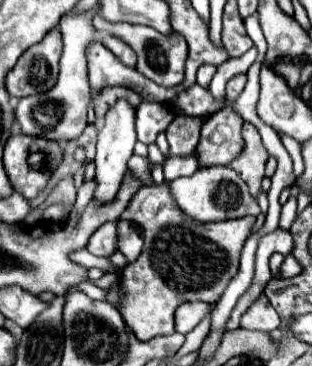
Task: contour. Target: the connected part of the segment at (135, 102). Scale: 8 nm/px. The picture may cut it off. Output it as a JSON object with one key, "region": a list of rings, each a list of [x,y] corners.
{"region":[[[110,87],[110,89],[104,89],[100,91],[98,95],[92,97],[92,105],[94,105],[94,111],[96,111],[96,117],[104,117],[106,111],[118,101],[118,99],[126,99],[132,107],[138,107],[142,103],[142,99],[130,91],[130,89],[124,89],[124,87]]]}

